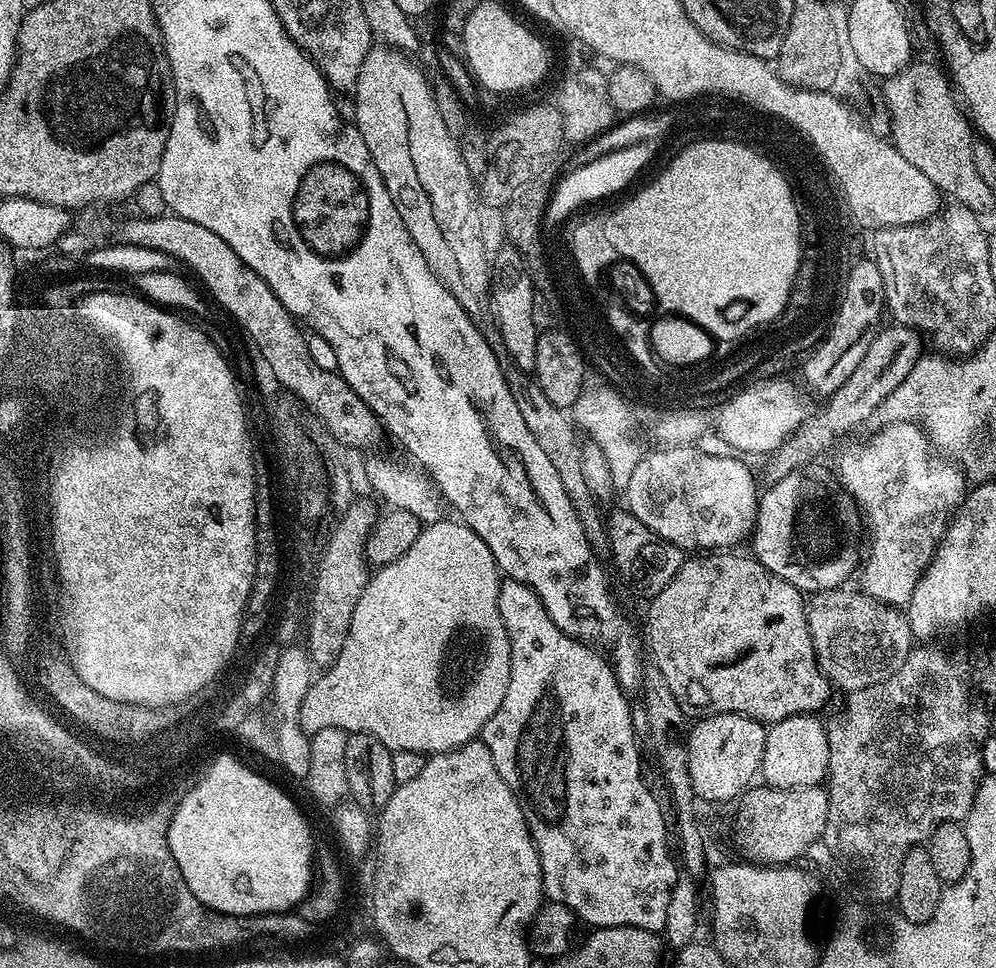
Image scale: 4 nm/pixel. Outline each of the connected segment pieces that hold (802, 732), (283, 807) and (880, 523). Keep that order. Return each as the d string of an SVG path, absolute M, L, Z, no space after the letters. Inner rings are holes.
M816 714L791 716L768 728L766 750L762 758L762 780L774 788L801 788L820 784L828 775L830 746L828 728Z
M233 756L231 760L220 760L216 768L212 768L212 773L205 778L202 790L194 793L194 798L189 798L184 808L172 808L170 814L172 821L167 821L168 846L172 851L172 857L176 859L178 870L190 886L192 893L204 903L208 908L213 908L215 912L225 912L231 916L240 915L262 915L270 912L290 912L297 906L304 903L305 896L310 891L310 885L314 880L314 864L312 868L312 828L308 825L308 820L296 809L296 804L279 788L276 784L271 784L264 776L259 776L256 772L251 772L246 765Z
M898 420L883 426L865 444L842 453L836 472L868 523L868 557L860 572L859 591L881 604L906 606L953 512L964 501L966 481L955 463L937 455L921 425Z

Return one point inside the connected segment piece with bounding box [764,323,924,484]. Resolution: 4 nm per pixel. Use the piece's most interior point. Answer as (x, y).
(894, 351)

